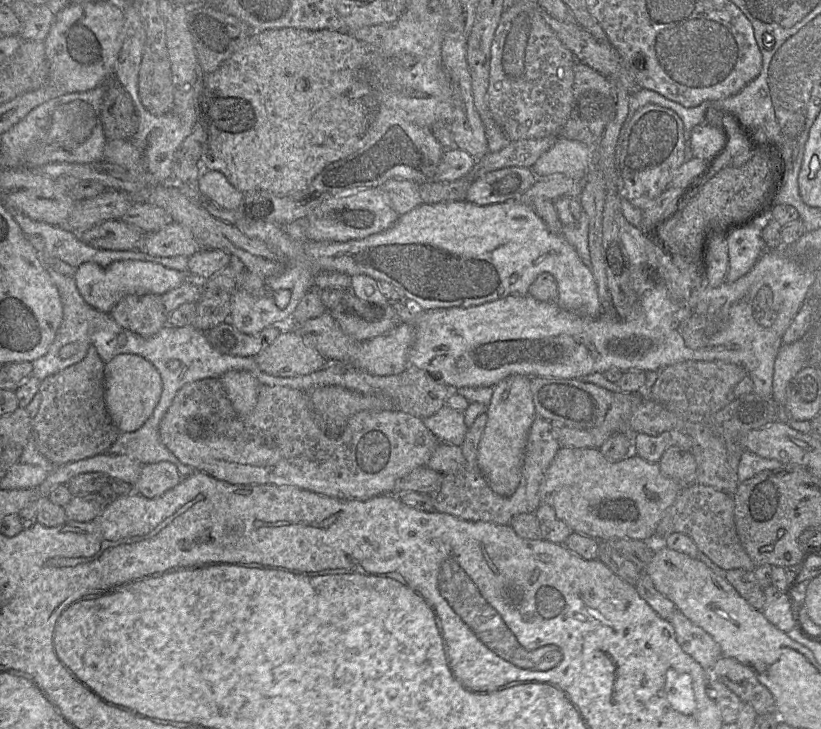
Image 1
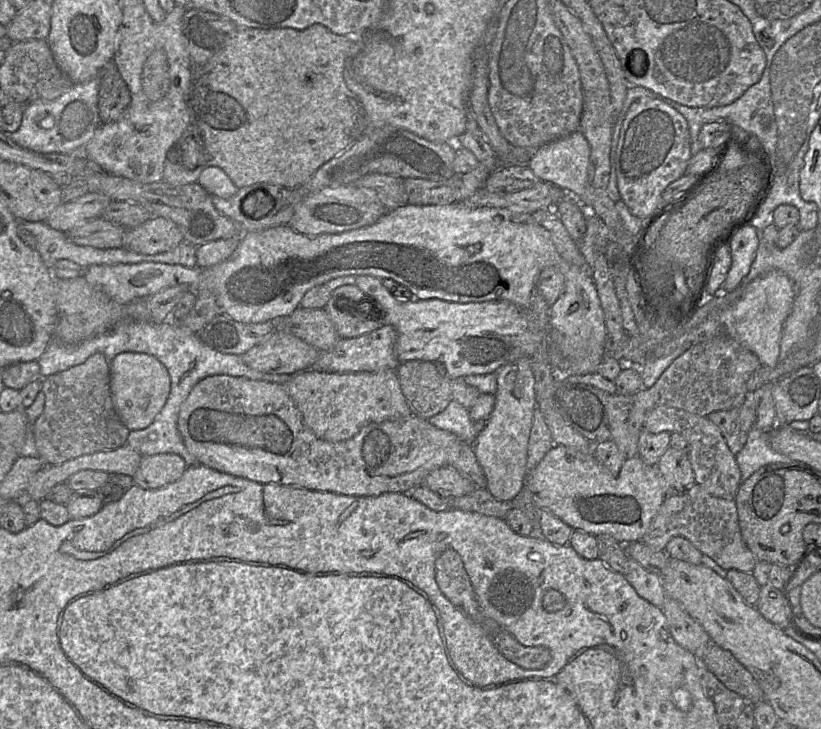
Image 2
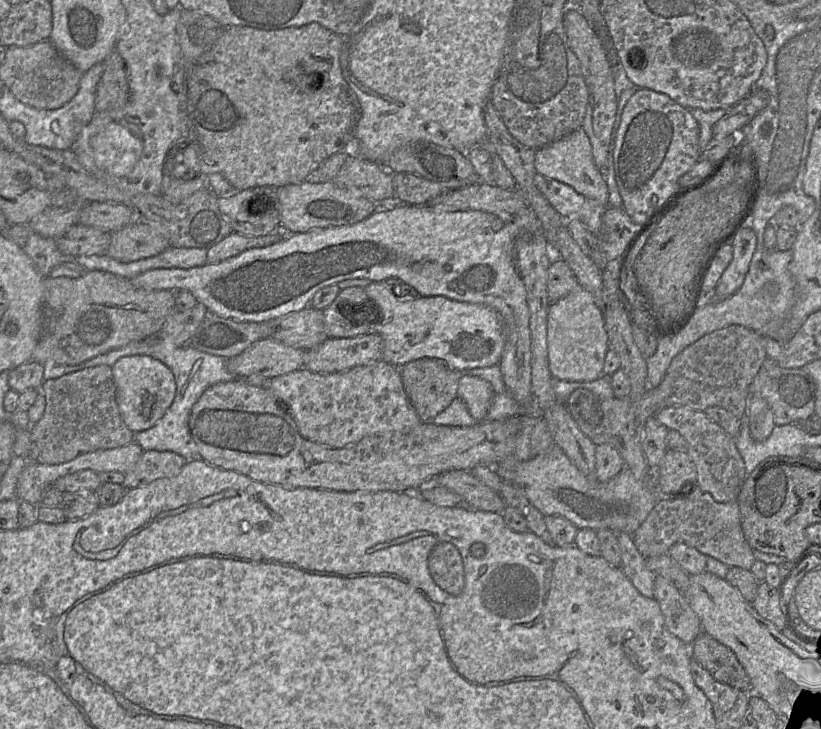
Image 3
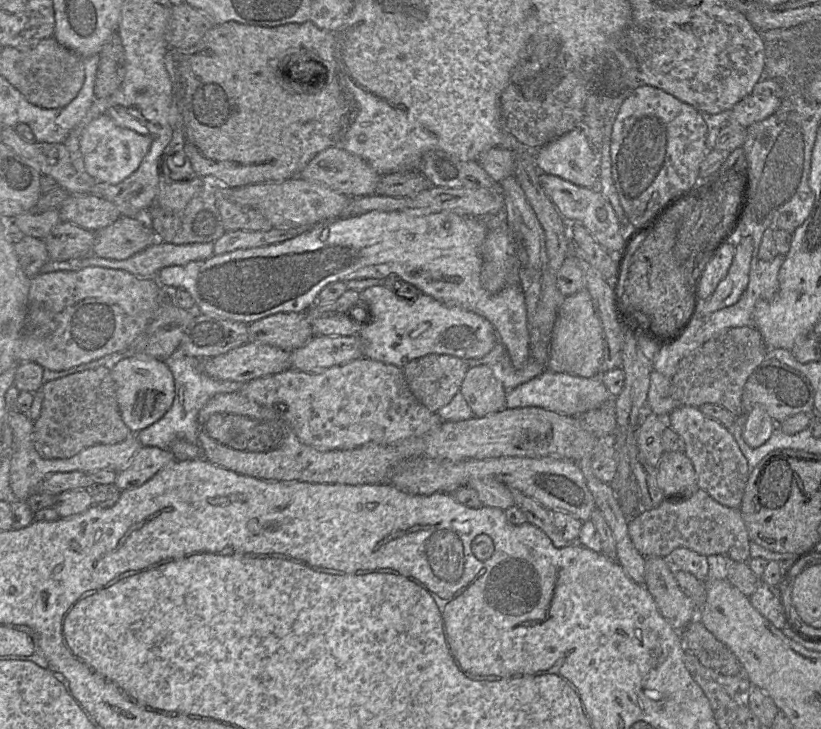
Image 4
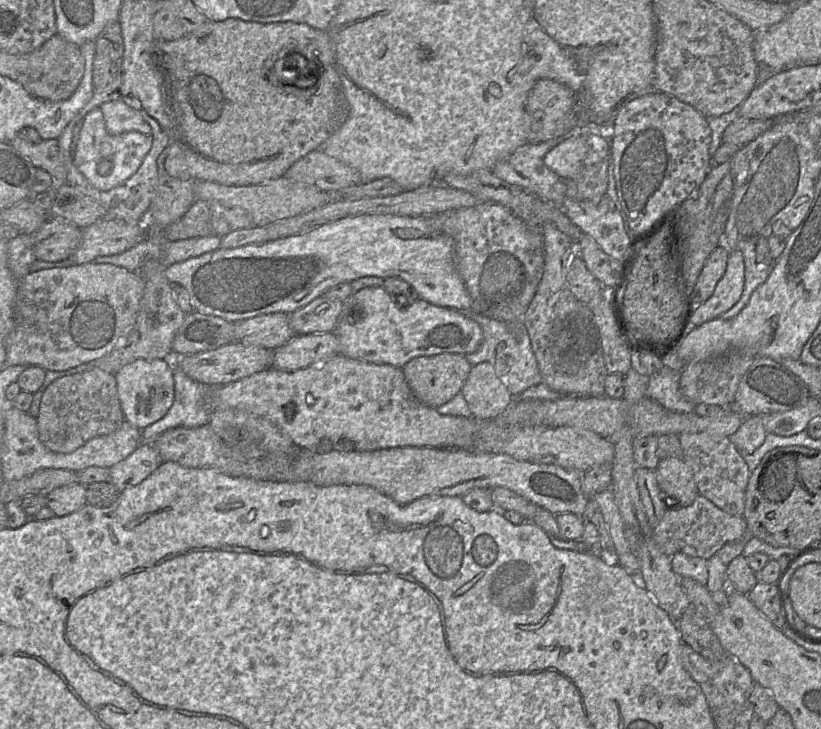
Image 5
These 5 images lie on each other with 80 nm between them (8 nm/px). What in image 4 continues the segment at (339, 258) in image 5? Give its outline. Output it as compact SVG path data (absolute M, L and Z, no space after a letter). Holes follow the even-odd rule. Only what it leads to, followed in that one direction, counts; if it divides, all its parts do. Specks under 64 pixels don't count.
M373 211L316 224L305 233L281 243L235 250L222 255L213 254L208 259L189 262L184 266L169 266L151 278L157 280L166 291L185 289L194 299L194 310L198 313L250 324L277 313L306 312L317 302L322 289L334 282L399 277L417 287L424 295L448 305L462 307L487 319L495 328L498 340L505 346L513 367L521 369L531 356L524 292L520 284L512 284L496 293L483 287L480 278L480 246L486 232L482 218L454 212L422 215Z

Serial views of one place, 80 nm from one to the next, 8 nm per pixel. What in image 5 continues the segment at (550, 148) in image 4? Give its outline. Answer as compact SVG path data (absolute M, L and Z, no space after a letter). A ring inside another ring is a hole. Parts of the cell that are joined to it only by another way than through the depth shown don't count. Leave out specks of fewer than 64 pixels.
M572 138L549 152L544 163L559 176L573 179L580 172L584 155L584 141L581 138Z

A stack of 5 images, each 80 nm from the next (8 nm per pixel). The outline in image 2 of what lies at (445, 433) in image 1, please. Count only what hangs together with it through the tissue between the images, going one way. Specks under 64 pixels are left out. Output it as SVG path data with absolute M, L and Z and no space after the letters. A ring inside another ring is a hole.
M454 400L443 411L430 417L428 422L438 429L453 433L462 443L472 445L477 437L469 410Z

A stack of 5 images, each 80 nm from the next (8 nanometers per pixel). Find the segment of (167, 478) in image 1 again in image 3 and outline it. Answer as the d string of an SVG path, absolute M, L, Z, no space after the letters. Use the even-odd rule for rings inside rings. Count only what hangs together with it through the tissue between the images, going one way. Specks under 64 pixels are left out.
M143 451L137 463L125 473L123 486L132 489L143 486L160 478L177 475L186 460L171 451Z

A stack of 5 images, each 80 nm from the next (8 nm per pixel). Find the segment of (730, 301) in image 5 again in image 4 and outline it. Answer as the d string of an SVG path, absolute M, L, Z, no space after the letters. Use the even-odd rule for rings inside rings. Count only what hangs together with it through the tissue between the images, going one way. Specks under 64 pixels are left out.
M742 237L726 276L718 283L712 295L702 300L695 315L709 316L711 313L735 304L745 291L749 281L750 262L753 252L751 237Z

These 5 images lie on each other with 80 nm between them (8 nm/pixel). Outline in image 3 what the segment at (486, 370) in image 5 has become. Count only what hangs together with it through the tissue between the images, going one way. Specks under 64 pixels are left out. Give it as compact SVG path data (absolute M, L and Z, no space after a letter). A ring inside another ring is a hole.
M463 375L459 380L457 389L457 398L461 399L465 403L469 413L478 422L486 420L494 396L495 392L491 384L479 377Z

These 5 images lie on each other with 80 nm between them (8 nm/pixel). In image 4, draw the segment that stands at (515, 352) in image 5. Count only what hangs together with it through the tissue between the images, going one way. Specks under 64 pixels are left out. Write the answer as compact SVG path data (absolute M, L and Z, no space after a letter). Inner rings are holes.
M500 341L484 357L466 362L470 368L487 365L492 370L495 378L501 382L506 393L538 377L547 369L546 366L539 364L532 356L530 356L524 367L515 369L505 346Z

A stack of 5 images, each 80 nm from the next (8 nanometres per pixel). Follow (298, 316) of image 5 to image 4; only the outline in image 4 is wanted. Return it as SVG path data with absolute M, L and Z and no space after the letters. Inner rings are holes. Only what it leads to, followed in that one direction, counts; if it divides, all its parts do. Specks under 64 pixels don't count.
M348 289L334 302L327 304L316 302L306 311L314 335L358 335L364 323L353 320L350 311L360 301L360 293Z

